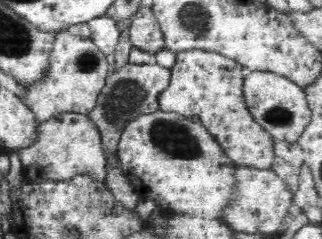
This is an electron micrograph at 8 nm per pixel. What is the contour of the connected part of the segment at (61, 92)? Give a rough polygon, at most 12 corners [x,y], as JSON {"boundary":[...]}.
{"boundary":[[56,33],[50,77],[22,98],[44,122],[87,114],[108,61],[90,37]]}

